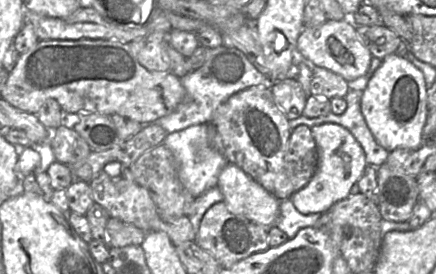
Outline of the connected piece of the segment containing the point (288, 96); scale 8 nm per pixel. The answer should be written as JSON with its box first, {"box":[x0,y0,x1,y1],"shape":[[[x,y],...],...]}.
{"box":[271,79,307,121],"shape":[[[284,79],[271,84],[275,103],[283,111],[289,121],[302,116],[307,97],[296,79]]]}

